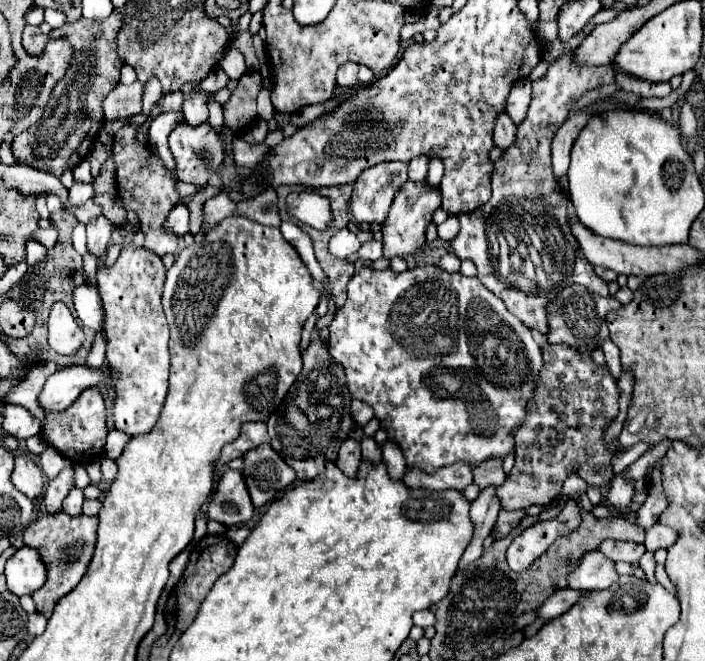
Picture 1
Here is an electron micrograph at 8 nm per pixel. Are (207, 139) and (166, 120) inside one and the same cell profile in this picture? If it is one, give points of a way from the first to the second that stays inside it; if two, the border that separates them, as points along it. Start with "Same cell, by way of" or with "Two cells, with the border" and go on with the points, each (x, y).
Two cells, with the border (177, 175), (176, 161), (174, 161), (174, 155), (169, 150), (168, 137), (178, 123), (185, 122)

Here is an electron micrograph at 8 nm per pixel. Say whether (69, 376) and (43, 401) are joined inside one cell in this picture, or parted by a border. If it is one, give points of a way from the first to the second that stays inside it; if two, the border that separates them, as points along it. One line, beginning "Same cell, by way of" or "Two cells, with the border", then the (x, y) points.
Same cell, by way of (54, 389)

